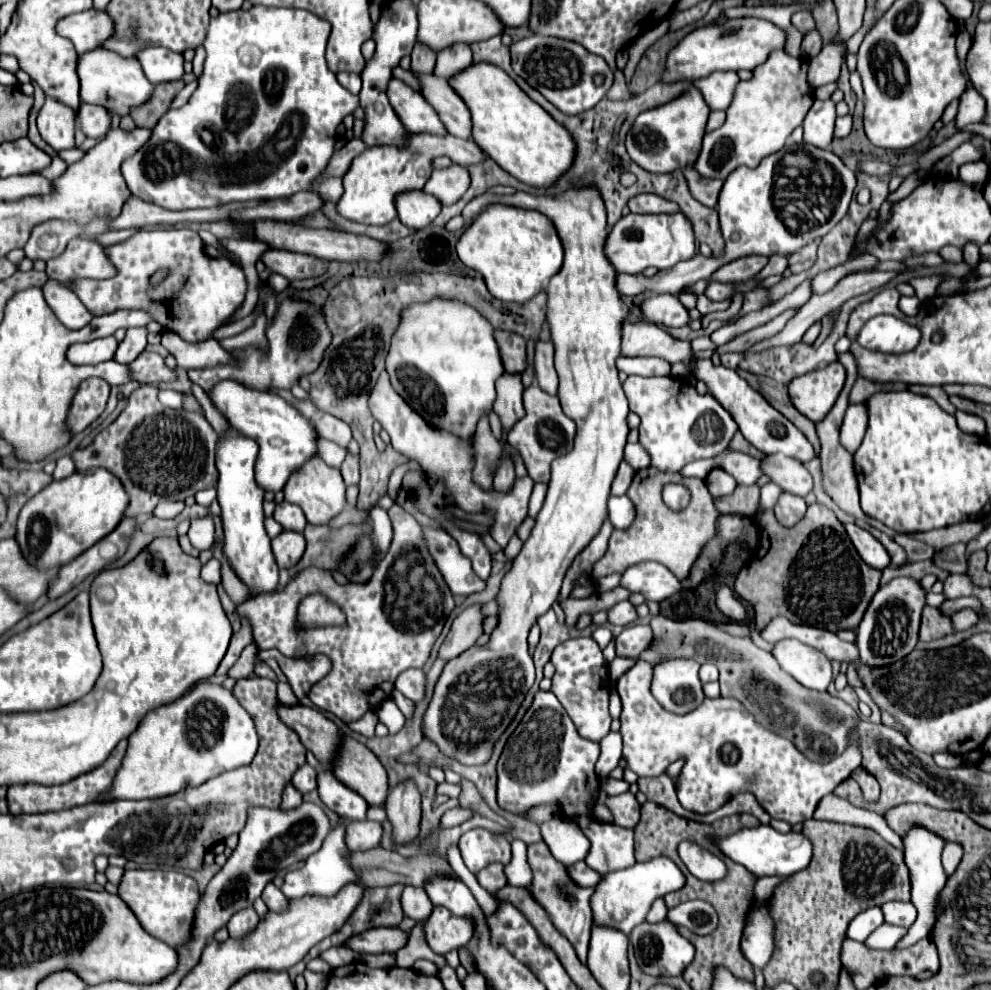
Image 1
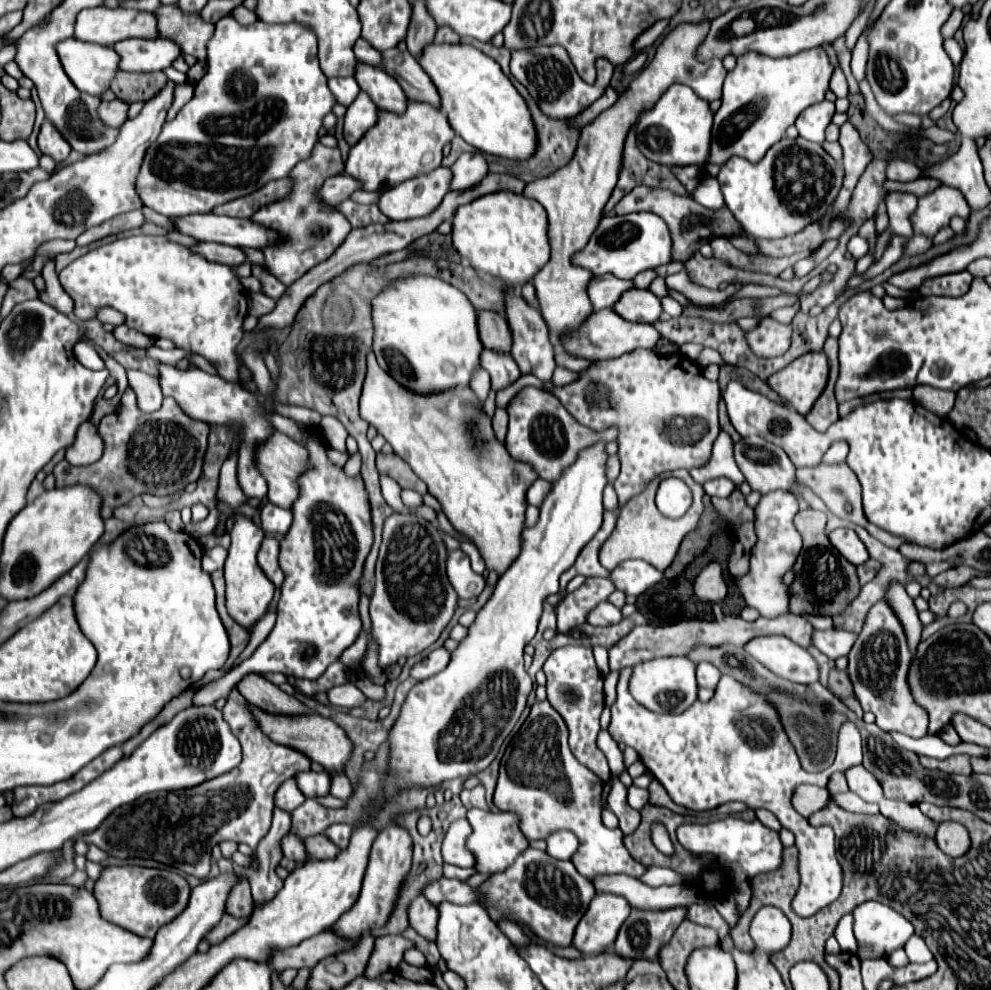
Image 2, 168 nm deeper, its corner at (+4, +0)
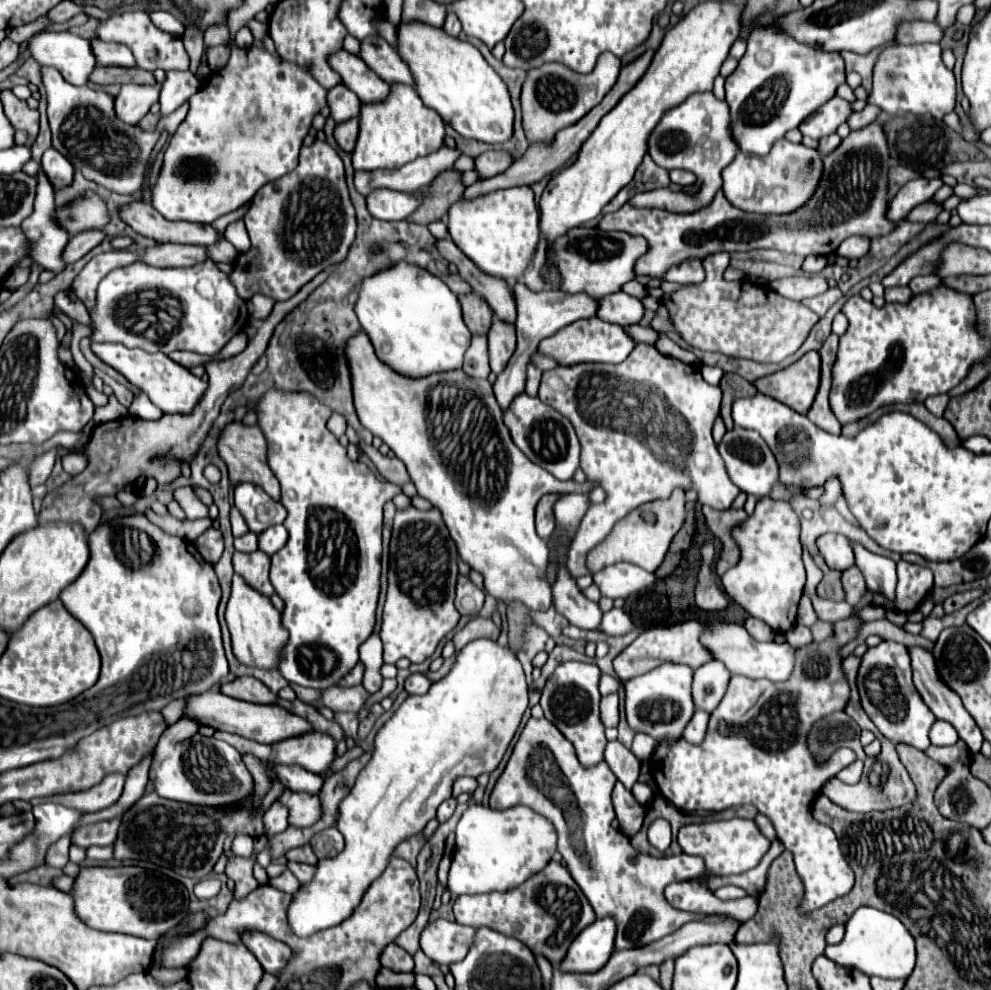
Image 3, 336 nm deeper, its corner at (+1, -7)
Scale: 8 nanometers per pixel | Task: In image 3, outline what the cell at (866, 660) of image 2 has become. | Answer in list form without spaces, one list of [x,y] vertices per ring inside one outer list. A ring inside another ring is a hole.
[[[883,640],[875,648],[869,648],[861,658],[857,672],[857,690],[863,710],[885,738],[915,746],[919,750],[927,750],[931,746],[929,730],[937,718],[931,714],[931,710],[927,710],[925,702],[919,698],[919,692],[911,682],[909,652],[903,644]]]

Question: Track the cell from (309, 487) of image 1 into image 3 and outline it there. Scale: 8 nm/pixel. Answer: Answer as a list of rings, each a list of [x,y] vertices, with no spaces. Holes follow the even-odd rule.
[[[241,422],[229,424],[219,438],[219,456],[225,460],[225,464],[229,468],[229,478],[235,484],[253,482],[253,484],[261,486],[275,502],[279,502],[279,498],[281,498],[279,482],[267,464],[267,440],[259,426],[243,426]]]

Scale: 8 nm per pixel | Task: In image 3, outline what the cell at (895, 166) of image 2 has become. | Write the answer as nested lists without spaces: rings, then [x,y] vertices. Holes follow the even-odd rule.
[[[915,178],[911,182],[907,182],[897,194],[895,198],[889,202],[887,206],[887,220],[889,222],[899,222],[903,220],[915,206],[927,202],[939,188],[943,186],[941,178]]]

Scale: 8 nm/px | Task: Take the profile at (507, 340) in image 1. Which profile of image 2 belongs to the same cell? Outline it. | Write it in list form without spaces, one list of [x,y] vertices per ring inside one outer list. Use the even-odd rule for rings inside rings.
[[[478,311],[478,335],[482,345],[496,351],[510,351],[512,333],[504,315],[496,315],[494,311]]]

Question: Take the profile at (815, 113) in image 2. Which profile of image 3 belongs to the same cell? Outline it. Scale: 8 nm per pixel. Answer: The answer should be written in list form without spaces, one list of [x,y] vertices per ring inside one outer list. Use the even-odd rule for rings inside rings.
[[[833,96],[827,104],[823,104],[811,118],[807,118],[799,130],[803,136],[809,136],[809,138],[823,138],[823,136],[829,136],[837,130],[839,124],[843,124],[847,118],[849,118],[851,110],[849,110],[849,102],[841,100],[839,96]]]

